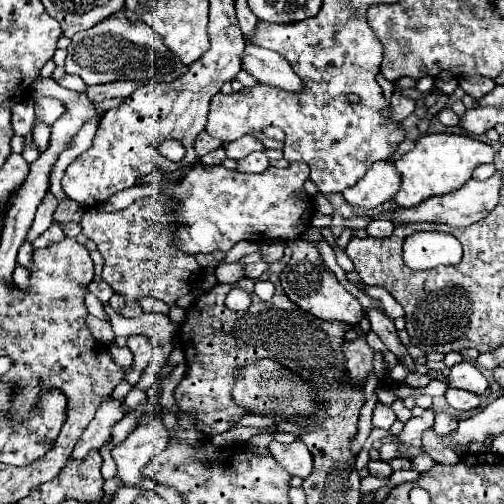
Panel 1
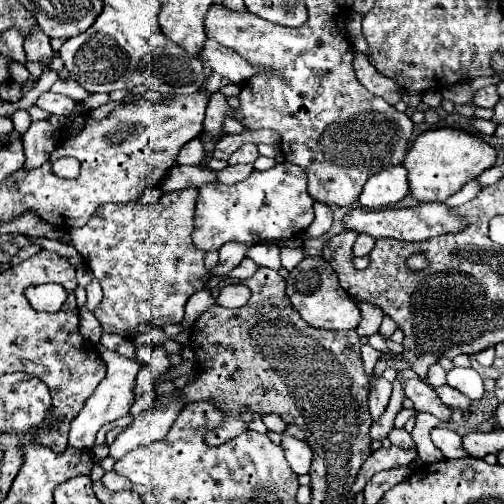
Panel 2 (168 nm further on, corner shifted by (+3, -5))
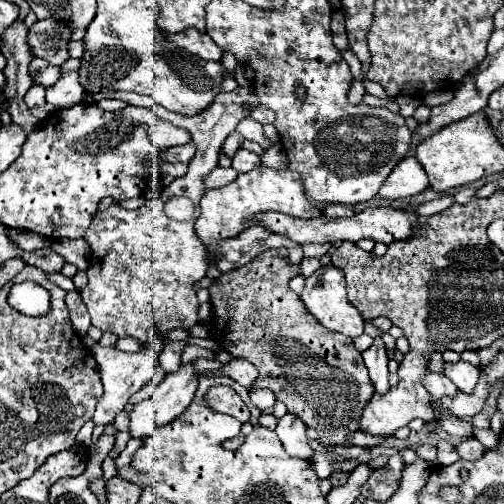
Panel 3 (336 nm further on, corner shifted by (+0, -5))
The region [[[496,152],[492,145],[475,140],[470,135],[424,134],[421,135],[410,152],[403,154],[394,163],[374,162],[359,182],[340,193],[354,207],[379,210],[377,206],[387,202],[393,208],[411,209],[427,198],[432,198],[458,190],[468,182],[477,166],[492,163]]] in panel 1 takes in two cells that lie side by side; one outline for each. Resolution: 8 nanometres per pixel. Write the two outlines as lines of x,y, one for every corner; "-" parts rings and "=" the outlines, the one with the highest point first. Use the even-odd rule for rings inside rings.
453,133
421,135
416,141
416,146
394,162
396,171
400,172
400,187
396,194
392,195
391,206
411,209
427,198
458,190
472,177
477,166
492,163
495,154
491,144
475,140
470,135
=
389,161
374,162
359,182
340,193
354,207
379,210
377,206
387,202
391,204
392,195
400,187
400,172

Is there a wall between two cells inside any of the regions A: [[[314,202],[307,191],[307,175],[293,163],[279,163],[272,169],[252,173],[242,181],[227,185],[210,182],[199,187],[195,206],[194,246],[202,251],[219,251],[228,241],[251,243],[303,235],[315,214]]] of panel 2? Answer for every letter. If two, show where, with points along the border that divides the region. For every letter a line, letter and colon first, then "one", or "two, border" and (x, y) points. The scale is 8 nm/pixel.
A: one

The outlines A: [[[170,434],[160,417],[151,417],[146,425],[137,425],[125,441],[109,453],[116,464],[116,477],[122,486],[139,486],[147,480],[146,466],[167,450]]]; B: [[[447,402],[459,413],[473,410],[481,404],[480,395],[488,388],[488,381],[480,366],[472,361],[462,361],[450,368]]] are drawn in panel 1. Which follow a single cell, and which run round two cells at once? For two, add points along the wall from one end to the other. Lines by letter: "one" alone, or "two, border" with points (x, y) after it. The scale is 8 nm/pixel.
A: one
B: two, border (449, 387), (466, 389), (479, 395)

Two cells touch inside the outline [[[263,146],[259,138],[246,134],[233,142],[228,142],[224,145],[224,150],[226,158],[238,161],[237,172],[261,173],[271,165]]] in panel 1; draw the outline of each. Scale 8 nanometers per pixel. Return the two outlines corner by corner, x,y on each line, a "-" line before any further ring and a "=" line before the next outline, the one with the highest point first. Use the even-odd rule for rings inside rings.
246,134
246,136
241,136
241,138
233,140
233,142
228,142
227,145
224,145
224,150
226,158
238,161
247,157
251,152
264,150
263,146
259,138
=
264,150
251,152
247,157
238,160
237,172
241,173
261,173
265,172
271,165

